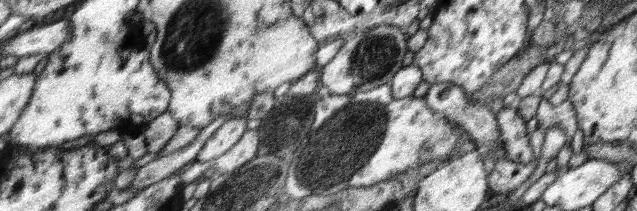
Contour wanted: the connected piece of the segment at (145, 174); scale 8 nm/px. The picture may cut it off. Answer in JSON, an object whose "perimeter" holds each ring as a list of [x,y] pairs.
{"perimeter":[[[227,113],[223,116],[218,116],[212,123],[207,124],[196,134],[196,137],[183,145],[179,150],[173,151],[171,154],[157,157],[153,161],[145,164],[137,169],[135,178],[131,186],[127,189],[141,190],[147,186],[151,186],[173,173],[178,172],[181,168],[189,165],[196,160],[201,148],[211,135],[222,125],[225,124],[232,116]]]}

